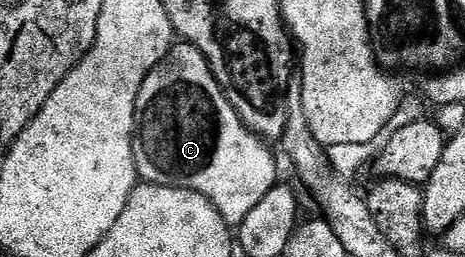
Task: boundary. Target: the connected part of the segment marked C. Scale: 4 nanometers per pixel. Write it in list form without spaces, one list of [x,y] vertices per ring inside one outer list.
[[[175,44],[144,79],[134,104],[132,143],[143,182],[199,193],[213,203],[227,225],[237,227],[279,180],[270,149],[238,118],[195,45]]]

